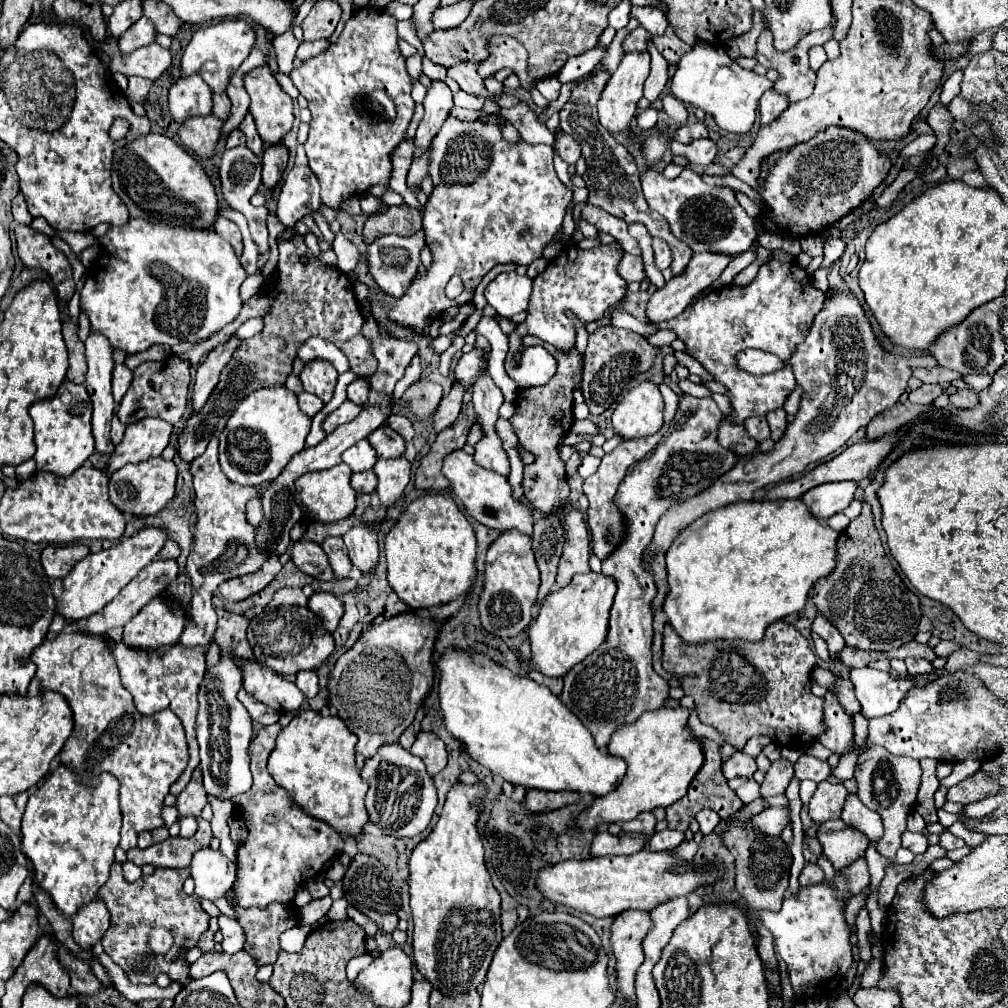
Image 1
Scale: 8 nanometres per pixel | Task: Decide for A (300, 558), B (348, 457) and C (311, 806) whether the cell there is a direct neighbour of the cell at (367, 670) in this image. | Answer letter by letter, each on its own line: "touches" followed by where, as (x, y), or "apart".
A: apart
B: apart
C: touches (349, 731)

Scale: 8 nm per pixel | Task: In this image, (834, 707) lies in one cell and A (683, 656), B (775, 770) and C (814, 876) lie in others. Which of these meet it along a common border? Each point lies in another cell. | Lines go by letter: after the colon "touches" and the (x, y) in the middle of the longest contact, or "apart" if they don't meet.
A: touches (823, 718)
B: apart
C: apart

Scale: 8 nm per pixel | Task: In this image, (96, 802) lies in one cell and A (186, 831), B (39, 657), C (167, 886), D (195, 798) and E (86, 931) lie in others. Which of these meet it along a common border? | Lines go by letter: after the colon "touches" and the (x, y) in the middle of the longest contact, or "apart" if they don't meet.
A: apart
B: touches (118, 792)
C: touches (106, 881)
D: apart
E: touches (83, 906)

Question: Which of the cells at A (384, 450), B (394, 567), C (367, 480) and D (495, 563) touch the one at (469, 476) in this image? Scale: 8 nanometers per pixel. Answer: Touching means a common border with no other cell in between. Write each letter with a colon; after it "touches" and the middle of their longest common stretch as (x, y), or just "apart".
A: apart
B: touches (457, 502)
C: apart
D: touches (517, 531)

